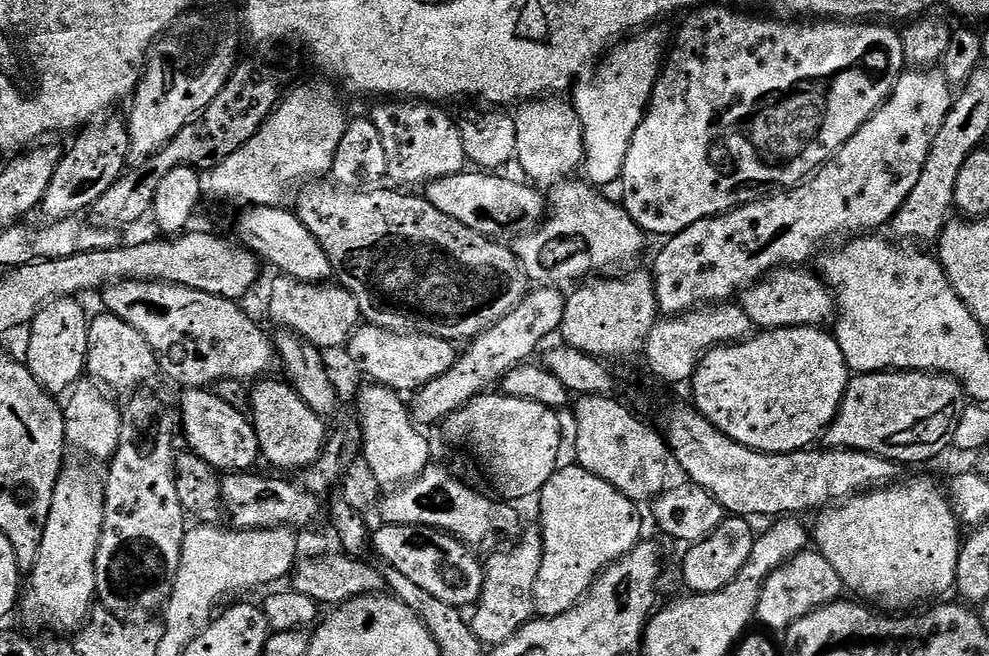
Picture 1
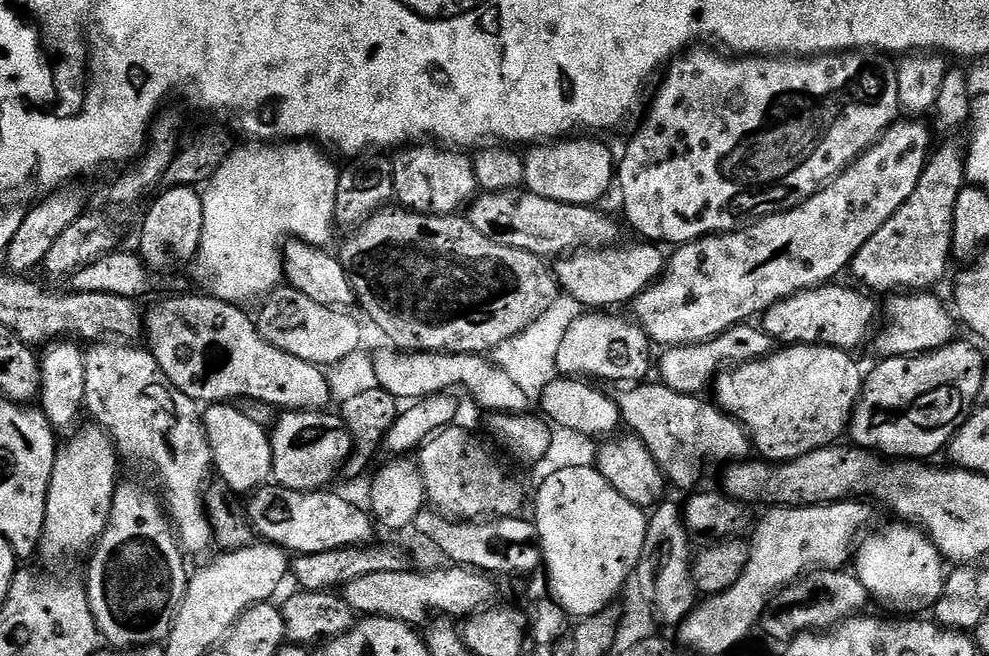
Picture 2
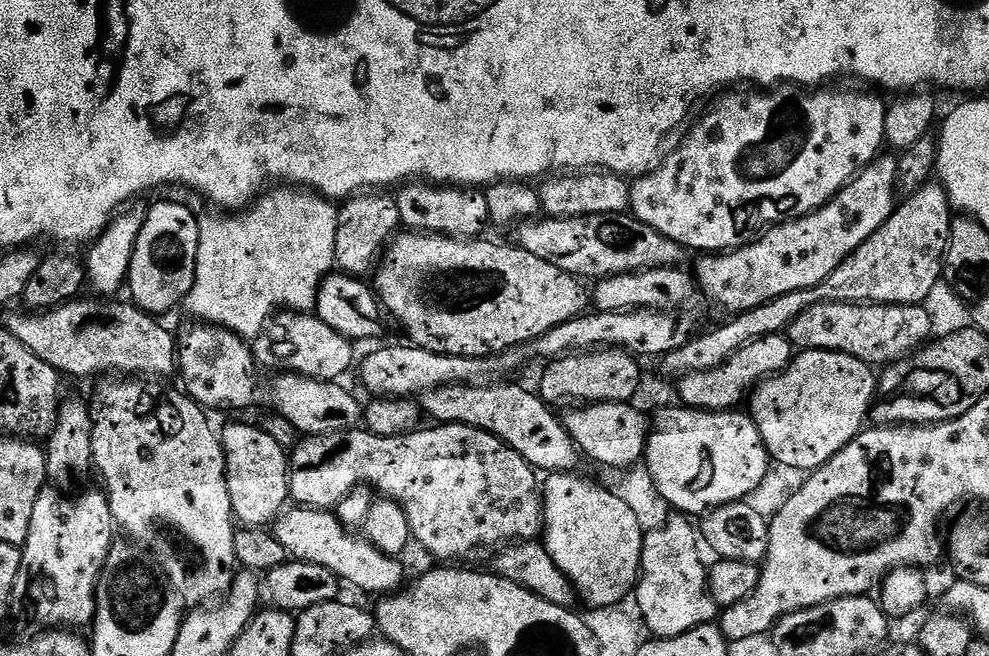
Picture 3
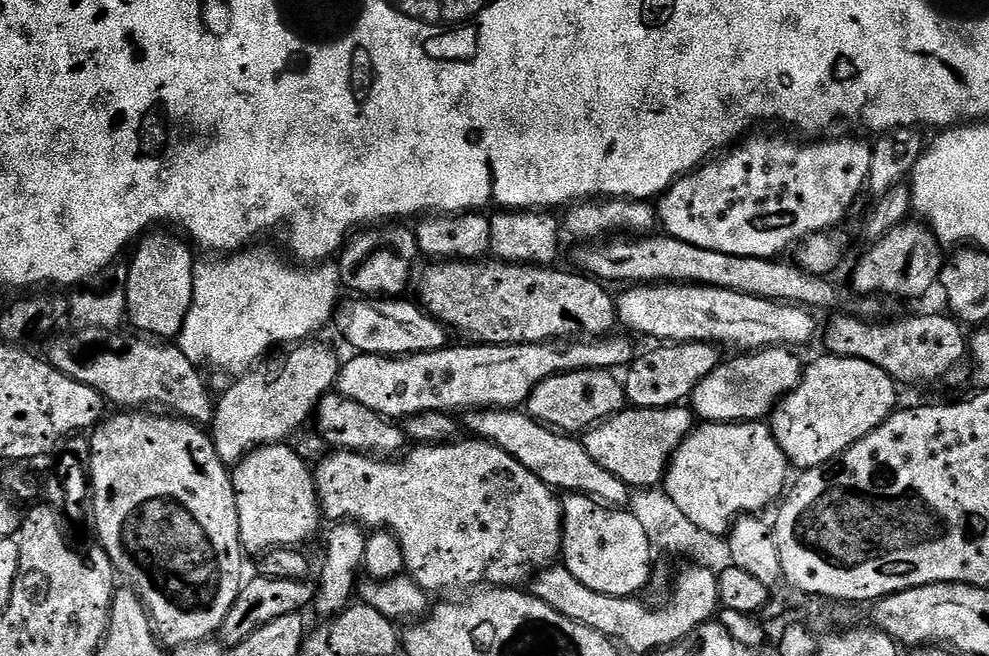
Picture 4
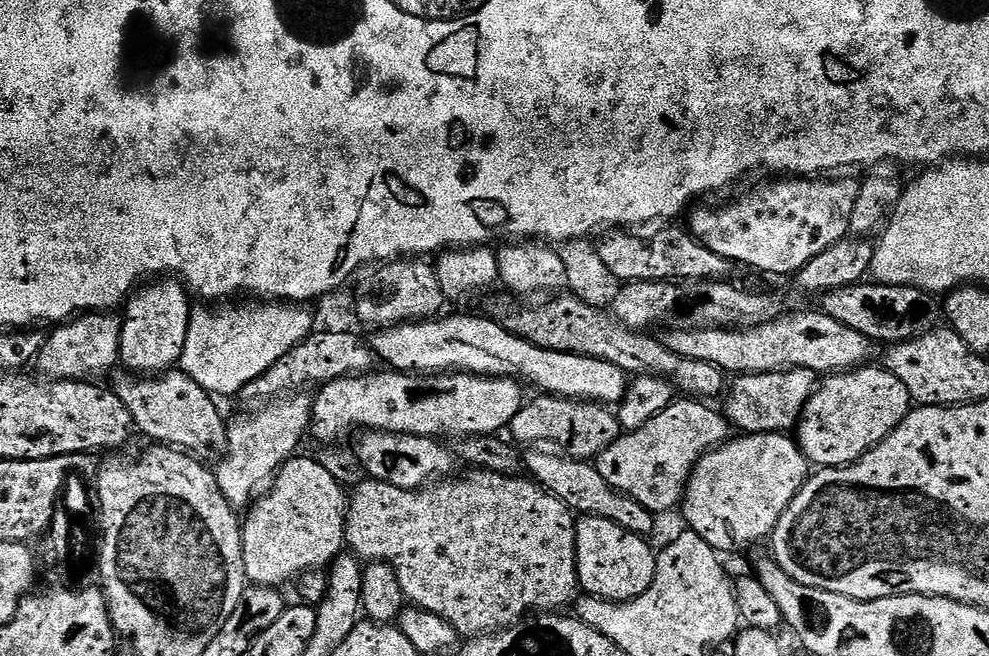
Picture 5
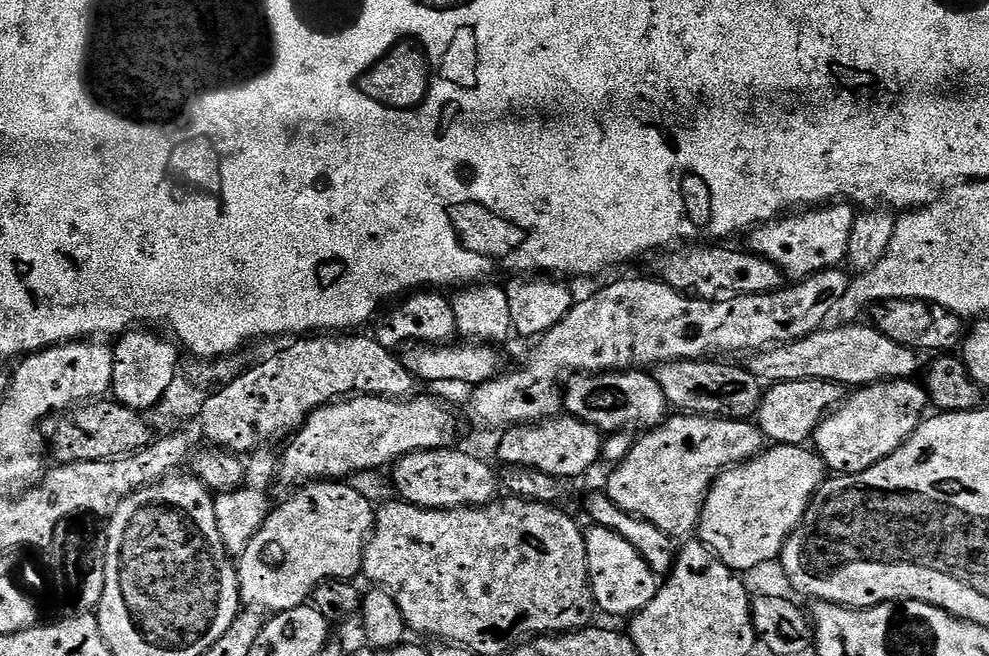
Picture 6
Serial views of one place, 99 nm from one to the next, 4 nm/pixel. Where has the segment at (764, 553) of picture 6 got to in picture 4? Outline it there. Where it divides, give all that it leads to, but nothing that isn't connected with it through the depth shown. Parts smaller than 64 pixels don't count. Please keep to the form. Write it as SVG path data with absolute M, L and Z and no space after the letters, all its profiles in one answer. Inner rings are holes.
M704 422L693 427L672 455L662 488L700 530L724 536L737 518L763 513L767 504L775 505L778 498L785 495L788 471L786 454L782 454L782 446L778 446L767 423Z

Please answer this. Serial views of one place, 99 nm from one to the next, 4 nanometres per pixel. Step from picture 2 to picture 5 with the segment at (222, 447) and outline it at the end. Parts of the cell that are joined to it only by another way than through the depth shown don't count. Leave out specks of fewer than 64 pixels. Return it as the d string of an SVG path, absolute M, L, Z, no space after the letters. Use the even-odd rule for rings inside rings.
M303 454L280 467L271 488L246 515L242 520L244 574L251 583L284 586L311 568L327 569L345 551L346 492L344 496L343 486L326 465Z

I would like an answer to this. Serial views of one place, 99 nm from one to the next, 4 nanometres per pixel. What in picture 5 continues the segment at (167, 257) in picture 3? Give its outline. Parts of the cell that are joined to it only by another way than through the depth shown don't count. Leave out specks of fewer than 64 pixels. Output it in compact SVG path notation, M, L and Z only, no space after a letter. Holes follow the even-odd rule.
M176 278L153 279L129 295L122 312L124 325L119 358L119 363L125 364L129 373L151 378L173 371L179 365L194 307L193 301L188 301L188 296L189 289Z

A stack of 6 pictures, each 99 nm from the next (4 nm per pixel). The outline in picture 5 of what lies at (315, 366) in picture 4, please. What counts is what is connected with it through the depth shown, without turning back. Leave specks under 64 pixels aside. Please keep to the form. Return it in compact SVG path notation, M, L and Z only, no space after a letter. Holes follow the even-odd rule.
M288 394L273 399L261 412L253 416L236 416L227 421L228 455L215 465L214 471L218 490L237 510L249 507L257 498L264 495L276 479L280 467L297 455L304 436L309 435L312 426L313 397L304 394Z

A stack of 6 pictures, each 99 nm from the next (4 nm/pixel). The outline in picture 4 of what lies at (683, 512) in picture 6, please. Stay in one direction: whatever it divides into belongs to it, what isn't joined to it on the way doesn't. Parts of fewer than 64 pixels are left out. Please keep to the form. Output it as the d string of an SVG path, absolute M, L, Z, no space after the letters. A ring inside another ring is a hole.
M628 406L623 412L614 414L608 420L601 420L596 427L589 428L582 443L590 458L594 458L594 462L598 462L602 470L610 470L614 478L622 478L622 482L626 482L629 488L655 489L668 472L668 463L672 461L672 455L692 433L693 427L694 413L688 406L675 408Z

